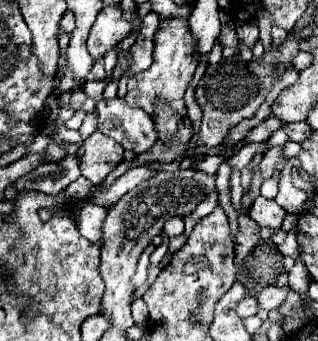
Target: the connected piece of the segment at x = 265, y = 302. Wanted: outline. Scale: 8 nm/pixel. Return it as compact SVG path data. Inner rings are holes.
M270 285L270 287L264 287L264 289L260 291L260 295L258 295L258 305L260 305L260 309L270 311L270 309L282 305L282 301L286 299L286 293L288 293L288 287L284 287L284 289L276 289L276 287L272 287L272 285Z

